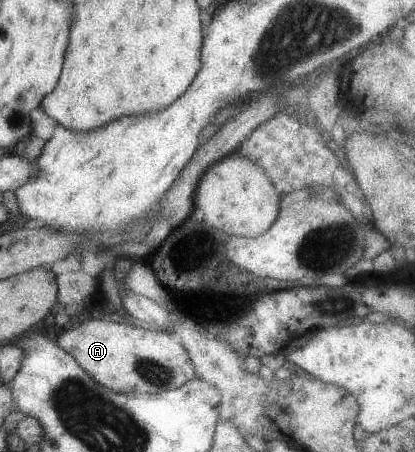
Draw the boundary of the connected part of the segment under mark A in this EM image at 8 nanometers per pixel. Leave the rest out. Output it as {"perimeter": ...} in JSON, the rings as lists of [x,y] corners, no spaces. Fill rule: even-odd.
{"perimeter":[[[92,318],[77,328],[66,326],[55,343],[69,351],[93,381],[115,393],[153,394],[160,390],[174,390],[195,377],[186,349],[167,328],[152,329],[133,322],[106,322]]]}

